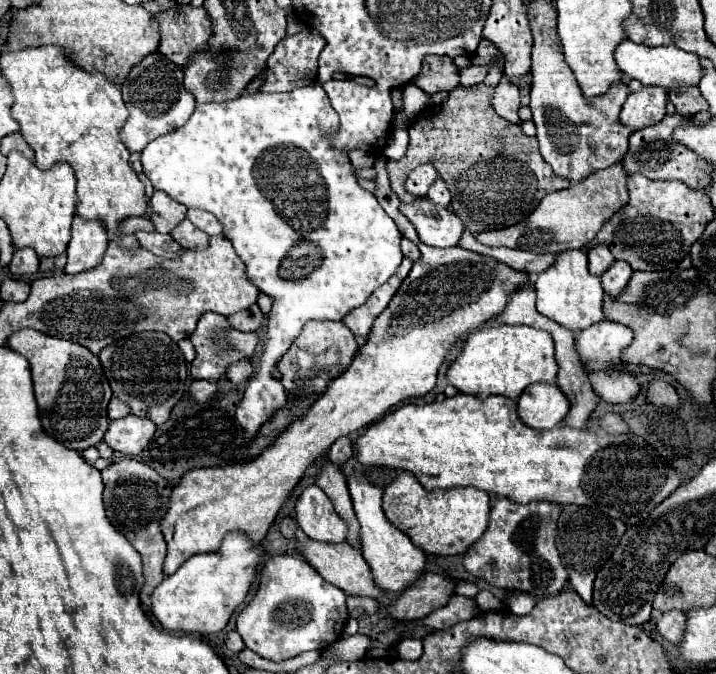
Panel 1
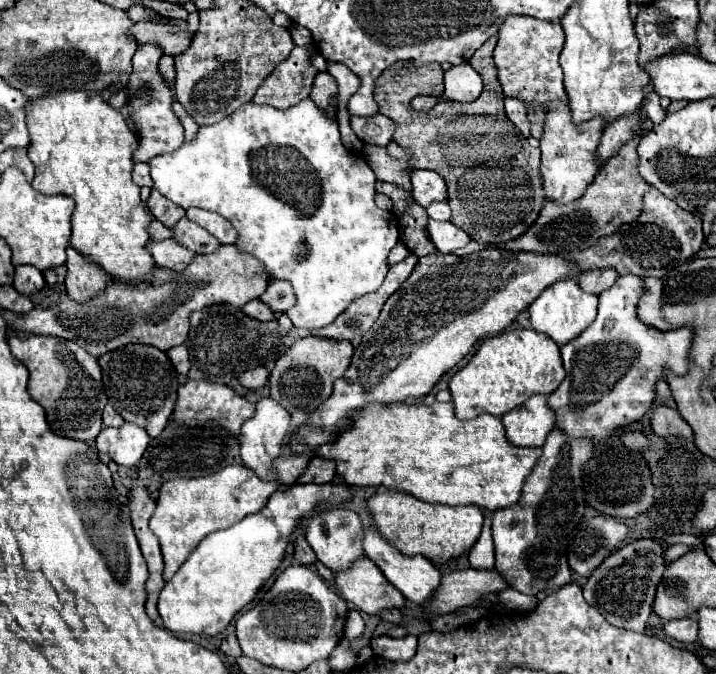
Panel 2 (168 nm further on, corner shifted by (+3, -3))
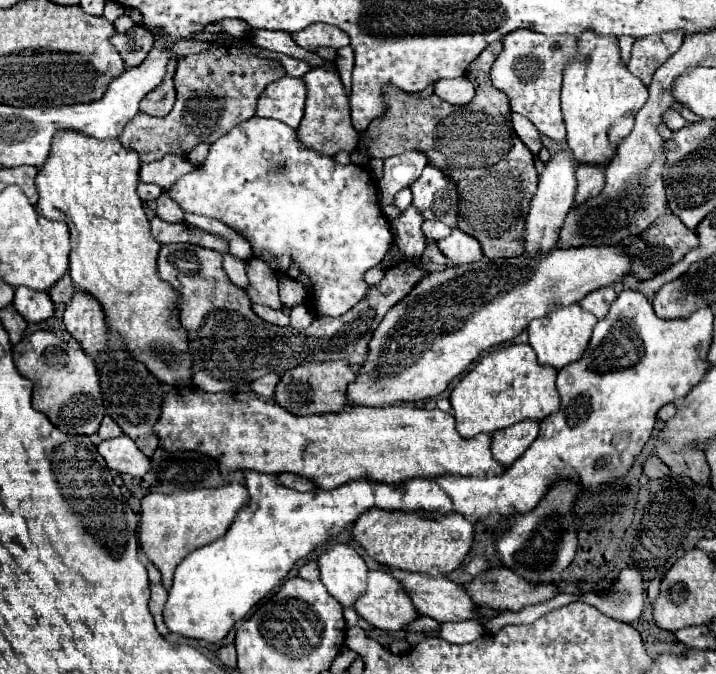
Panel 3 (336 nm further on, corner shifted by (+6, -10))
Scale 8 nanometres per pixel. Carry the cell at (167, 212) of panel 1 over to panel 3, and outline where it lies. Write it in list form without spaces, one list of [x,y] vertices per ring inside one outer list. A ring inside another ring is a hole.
[[[166,192],[160,194],[160,198],[156,200],[156,204],[158,204],[156,216],[160,216],[162,220],[168,220],[168,222],[182,222],[184,220],[182,208]]]

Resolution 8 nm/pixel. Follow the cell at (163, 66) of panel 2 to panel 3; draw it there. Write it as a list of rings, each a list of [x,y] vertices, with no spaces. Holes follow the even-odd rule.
[[[172,62],[172,64],[168,66],[166,82],[164,82],[160,88],[156,88],[156,92],[150,92],[150,94],[140,102],[140,110],[142,110],[142,112],[152,114],[152,116],[166,116],[166,114],[172,110],[174,100],[176,100],[174,84],[172,84],[174,68],[176,68],[176,62]]]

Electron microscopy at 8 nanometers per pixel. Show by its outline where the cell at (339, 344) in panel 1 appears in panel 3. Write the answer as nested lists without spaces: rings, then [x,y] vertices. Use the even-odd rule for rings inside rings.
[[[312,362],[296,366],[282,374],[280,384],[276,386],[274,400],[294,412],[294,414],[324,414],[324,412],[344,412],[348,408],[348,384],[356,380],[356,372],[350,364],[340,362]]]

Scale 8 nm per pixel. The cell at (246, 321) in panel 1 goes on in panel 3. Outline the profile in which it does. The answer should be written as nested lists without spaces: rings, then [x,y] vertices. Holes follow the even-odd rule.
[[[252,304],[252,310],[270,324],[276,324],[276,326],[288,326],[290,324],[290,316],[284,310],[272,310],[272,308],[262,306],[262,304]]]

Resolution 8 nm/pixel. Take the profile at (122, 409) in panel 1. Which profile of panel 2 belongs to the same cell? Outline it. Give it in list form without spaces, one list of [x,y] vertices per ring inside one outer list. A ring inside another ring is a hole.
[[[105,405],[105,409],[103,409],[103,427],[119,427],[123,423],[125,423],[123,417],[115,409],[111,409],[111,405]]]

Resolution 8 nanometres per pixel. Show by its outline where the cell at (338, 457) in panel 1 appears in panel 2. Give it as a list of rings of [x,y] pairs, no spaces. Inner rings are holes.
[[[313,457],[309,467],[305,469],[305,473],[299,477],[301,483],[317,483],[317,485],[323,485],[323,483],[329,483],[333,481],[337,469],[335,469],[335,461],[329,461],[329,459],[323,459],[323,457]]]

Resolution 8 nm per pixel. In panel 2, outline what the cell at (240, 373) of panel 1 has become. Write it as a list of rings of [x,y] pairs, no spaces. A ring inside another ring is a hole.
[[[257,367],[257,369],[251,369],[251,371],[245,371],[241,377],[239,377],[239,383],[245,387],[245,389],[257,389],[257,387],[263,387],[269,379],[269,373],[265,367]]]

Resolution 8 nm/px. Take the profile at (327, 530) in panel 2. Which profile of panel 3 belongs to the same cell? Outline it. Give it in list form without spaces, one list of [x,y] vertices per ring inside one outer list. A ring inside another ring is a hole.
[[[330,544],[318,558],[318,566],[320,580],[344,608],[352,608],[366,592],[368,566],[350,544]]]

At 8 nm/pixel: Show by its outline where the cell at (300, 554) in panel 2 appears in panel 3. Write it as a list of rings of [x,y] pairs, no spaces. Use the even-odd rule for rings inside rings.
[[[308,560],[302,568],[300,568],[300,578],[304,578],[304,580],[310,580],[310,582],[316,582],[316,580],[320,580],[318,574],[320,572],[320,568],[318,568],[318,564],[314,562],[314,560]]]

